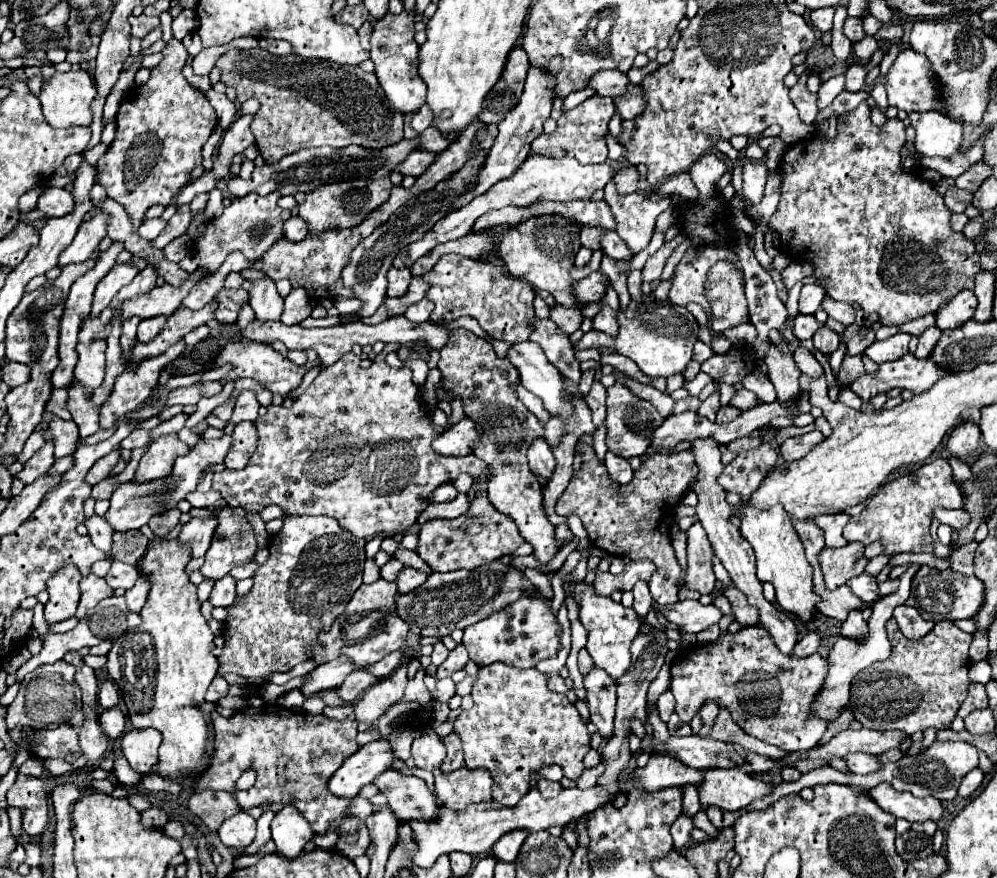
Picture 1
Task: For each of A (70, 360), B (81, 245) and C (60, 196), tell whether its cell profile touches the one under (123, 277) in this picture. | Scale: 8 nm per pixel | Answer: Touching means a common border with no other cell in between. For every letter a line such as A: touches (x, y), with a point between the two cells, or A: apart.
A: touches (96, 287)
B: apart
C: apart

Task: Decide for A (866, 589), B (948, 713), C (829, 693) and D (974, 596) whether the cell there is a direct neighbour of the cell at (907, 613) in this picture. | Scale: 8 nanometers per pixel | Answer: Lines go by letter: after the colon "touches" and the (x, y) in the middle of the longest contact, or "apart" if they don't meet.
A: apart
B: touches (907, 636)
C: touches (895, 608)
D: touches (919, 614)

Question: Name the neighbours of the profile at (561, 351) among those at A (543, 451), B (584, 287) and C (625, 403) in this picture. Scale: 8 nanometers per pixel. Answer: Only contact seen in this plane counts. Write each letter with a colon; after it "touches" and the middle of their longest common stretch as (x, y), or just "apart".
A: apart
B: apart
C: apart

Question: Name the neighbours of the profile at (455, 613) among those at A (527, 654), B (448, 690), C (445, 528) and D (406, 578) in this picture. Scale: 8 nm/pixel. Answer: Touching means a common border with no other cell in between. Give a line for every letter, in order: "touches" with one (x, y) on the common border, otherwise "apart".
A: touches (504, 608)
B: apart
C: touches (465, 568)
D: touches (416, 587)

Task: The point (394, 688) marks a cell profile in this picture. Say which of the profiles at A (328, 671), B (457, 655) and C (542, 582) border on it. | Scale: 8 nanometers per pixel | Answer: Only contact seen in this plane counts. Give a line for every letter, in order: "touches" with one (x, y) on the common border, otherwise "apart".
A: apart
B: apart
C: apart

